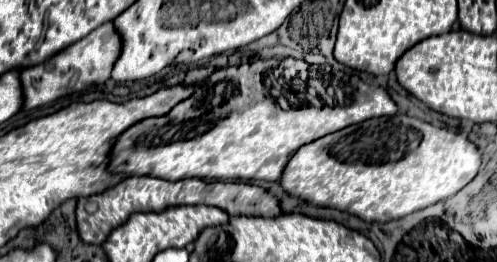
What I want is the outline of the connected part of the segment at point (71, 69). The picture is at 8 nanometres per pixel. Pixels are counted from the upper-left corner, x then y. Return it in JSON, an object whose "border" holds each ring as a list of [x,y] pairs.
{"border":[[[110,22],[110,24],[102,24],[94,28],[90,36],[84,36],[82,40],[70,44],[70,48],[64,48],[62,52],[58,52],[58,56],[50,56],[42,64],[22,70],[20,78],[22,78],[22,88],[24,88],[24,108],[32,110],[56,98],[68,96],[76,90],[80,92],[94,84],[106,82],[110,78],[114,62],[120,56],[120,48],[122,48],[122,38],[118,30],[114,28],[114,22]]]}

